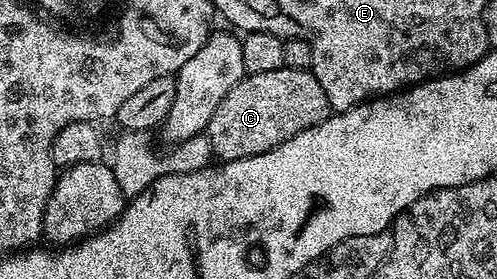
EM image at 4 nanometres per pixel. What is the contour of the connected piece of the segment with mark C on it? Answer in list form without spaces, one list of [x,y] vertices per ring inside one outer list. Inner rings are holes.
[[[283,67],[271,74],[255,74],[254,76],[246,74],[239,83],[231,86],[227,98],[223,98],[223,102],[219,102],[219,110],[215,110],[215,114],[211,114],[207,135],[213,147],[213,155],[218,161],[251,158],[287,142],[303,129],[323,122],[330,112],[327,94],[323,94],[323,86],[319,86],[312,71],[304,72]]]

